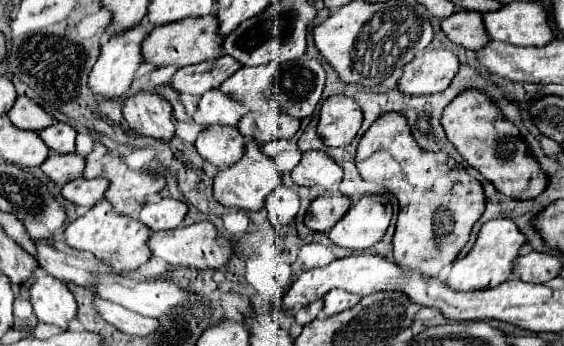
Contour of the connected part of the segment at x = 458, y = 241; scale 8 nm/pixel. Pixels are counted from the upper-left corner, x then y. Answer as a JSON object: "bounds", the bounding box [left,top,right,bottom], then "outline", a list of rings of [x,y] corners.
{"bounds":[356,115,484,277],"outline":[[[382,115],[360,139],[356,167],[364,181],[388,185],[400,205],[394,233],[394,263],[402,271],[418,271],[436,277],[466,245],[472,225],[482,217],[484,193],[480,179],[470,177],[460,165],[452,165],[446,153],[424,153],[402,115]]]}

